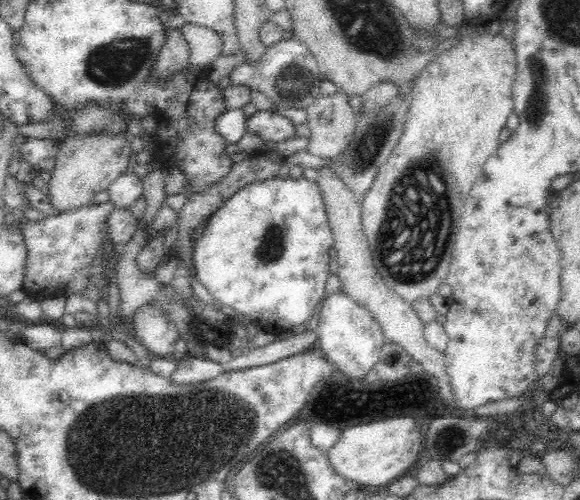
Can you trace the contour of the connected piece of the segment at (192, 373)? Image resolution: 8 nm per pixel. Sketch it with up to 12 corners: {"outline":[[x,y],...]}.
{"outline":[[189,353],[169,377],[174,383],[202,383],[218,377],[223,367]]}

